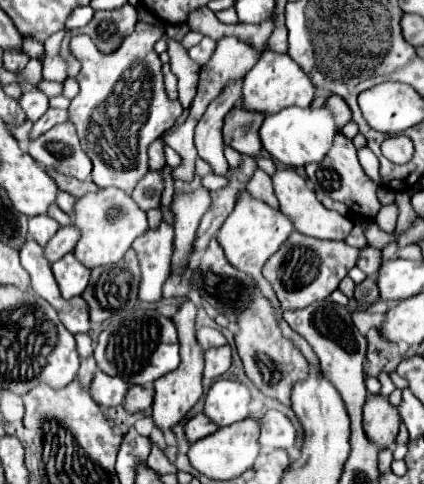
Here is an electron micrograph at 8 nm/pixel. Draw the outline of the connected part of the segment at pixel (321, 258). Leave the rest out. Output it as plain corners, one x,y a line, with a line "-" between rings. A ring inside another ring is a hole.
292,232
286,244
264,264
264,278
272,284
284,310
304,308
316,300
326,300
358,260
358,248
338,240
318,240

